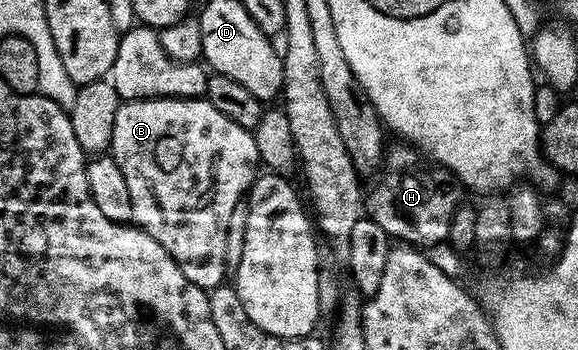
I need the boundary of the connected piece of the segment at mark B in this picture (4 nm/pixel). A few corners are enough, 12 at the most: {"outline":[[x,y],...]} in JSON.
{"outline":[[200,99],[119,102],[133,222],[223,286],[253,130]]}

